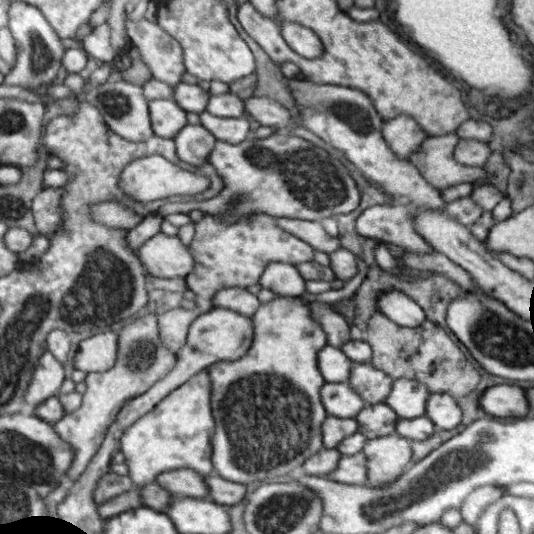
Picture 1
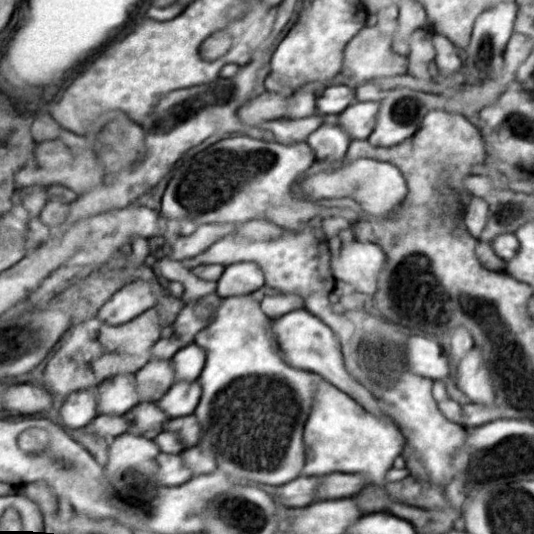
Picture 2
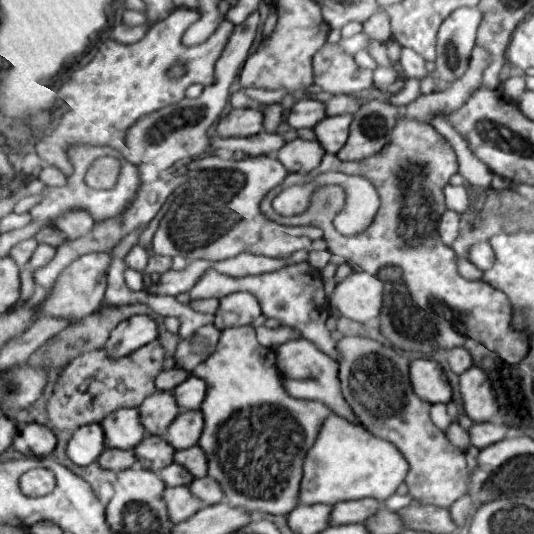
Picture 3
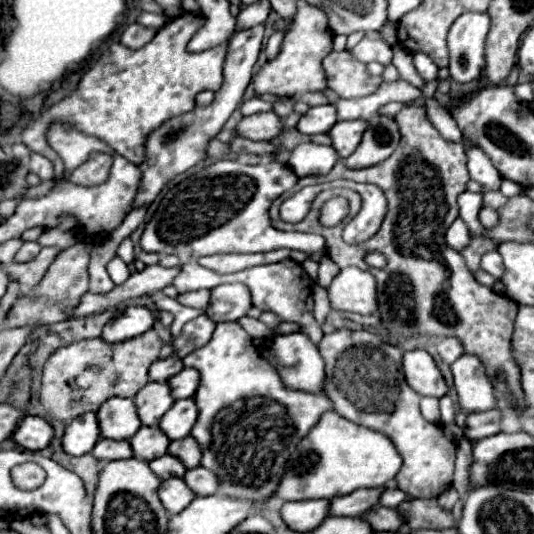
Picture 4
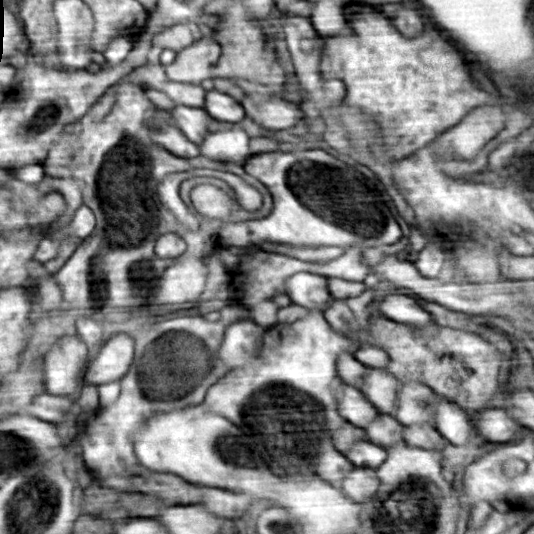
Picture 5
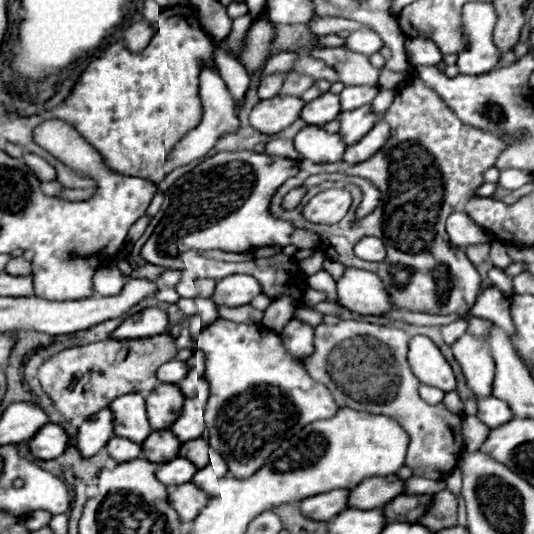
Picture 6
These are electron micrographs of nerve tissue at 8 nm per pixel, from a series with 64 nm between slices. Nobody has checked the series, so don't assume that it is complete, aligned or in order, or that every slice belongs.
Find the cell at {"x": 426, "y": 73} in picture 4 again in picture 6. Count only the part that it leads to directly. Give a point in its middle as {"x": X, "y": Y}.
{"x": 423, "y": 52}

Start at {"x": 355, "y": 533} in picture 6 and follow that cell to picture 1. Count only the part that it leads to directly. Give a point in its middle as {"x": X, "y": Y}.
{"x": 204, "y": 518}

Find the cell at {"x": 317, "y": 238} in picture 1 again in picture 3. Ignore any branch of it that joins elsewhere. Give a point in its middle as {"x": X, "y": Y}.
{"x": 173, "y": 283}

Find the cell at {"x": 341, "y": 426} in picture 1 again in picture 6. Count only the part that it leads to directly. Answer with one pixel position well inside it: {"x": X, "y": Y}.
{"x": 197, "y": 452}

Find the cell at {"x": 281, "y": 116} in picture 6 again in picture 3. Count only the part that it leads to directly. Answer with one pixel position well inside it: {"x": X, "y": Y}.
{"x": 248, "y": 123}

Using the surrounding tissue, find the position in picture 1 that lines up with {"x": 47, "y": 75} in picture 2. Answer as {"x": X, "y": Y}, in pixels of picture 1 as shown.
{"x": 476, "y": 76}

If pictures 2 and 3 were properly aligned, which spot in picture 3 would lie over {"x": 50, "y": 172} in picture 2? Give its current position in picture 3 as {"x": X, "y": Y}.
{"x": 41, "y": 213}

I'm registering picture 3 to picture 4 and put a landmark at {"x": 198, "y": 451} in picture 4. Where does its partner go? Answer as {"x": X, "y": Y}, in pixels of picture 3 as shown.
{"x": 208, "y": 457}

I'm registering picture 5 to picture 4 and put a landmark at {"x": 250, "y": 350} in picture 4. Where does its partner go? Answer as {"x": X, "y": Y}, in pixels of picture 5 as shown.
{"x": 289, "y": 339}

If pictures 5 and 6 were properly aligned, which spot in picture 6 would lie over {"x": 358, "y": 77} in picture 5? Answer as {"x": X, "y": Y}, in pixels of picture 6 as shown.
{"x": 185, "y": 78}

